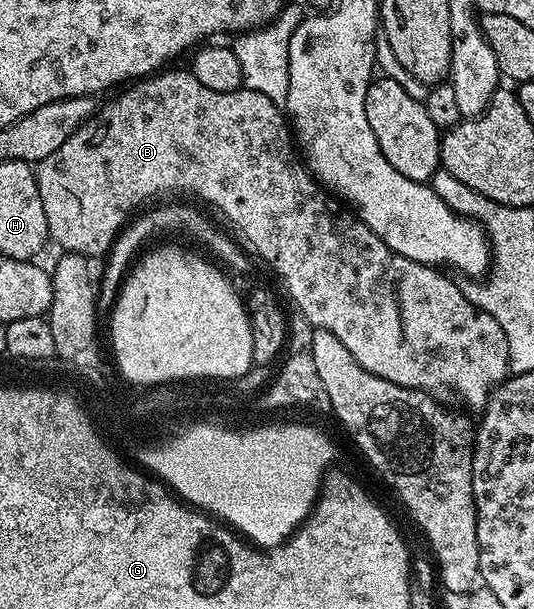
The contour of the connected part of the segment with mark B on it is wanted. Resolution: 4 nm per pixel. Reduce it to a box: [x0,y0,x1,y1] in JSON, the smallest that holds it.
[34,69,511,411]

